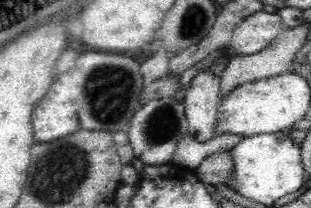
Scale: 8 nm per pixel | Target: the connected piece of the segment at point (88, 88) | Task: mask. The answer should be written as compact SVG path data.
M87 52L70 70L54 80L33 107L31 122L35 143L51 142L77 130L116 133L126 130L140 108L140 65L127 56Z

